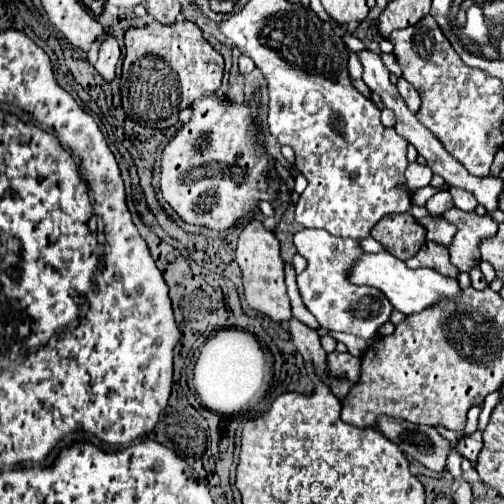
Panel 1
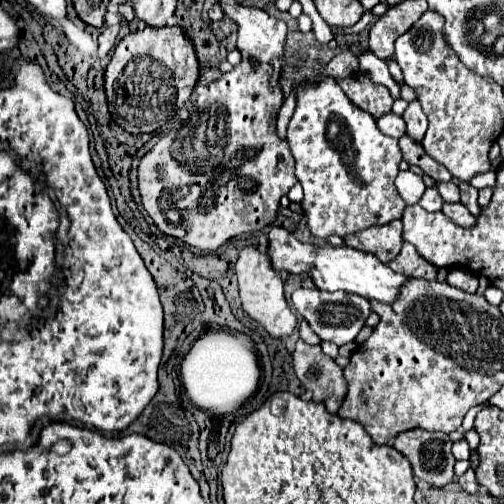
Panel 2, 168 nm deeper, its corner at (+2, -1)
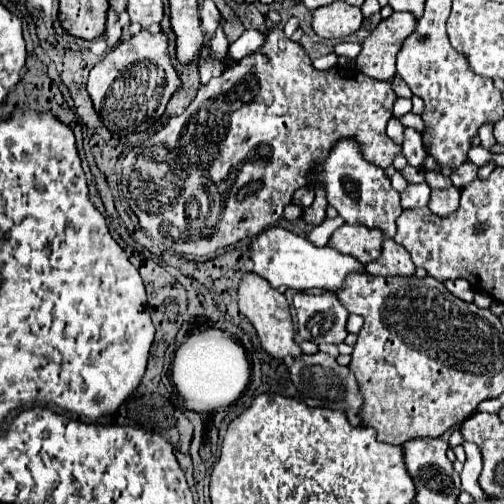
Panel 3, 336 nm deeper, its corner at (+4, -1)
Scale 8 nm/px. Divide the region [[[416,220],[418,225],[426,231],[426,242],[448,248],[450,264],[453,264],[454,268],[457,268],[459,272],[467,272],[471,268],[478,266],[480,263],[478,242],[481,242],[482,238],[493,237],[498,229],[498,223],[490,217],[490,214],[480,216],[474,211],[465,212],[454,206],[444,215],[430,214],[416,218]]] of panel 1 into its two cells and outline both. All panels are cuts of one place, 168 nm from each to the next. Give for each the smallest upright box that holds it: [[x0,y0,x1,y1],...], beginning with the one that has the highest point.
[[444,206,498,272],[416,214,458,248]]

